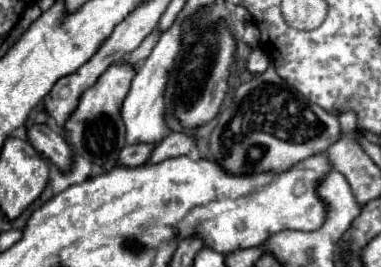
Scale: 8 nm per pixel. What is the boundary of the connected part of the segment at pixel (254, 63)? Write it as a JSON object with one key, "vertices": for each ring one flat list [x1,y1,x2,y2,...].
{"vertices":[[254,47,252,53,250,53,250,59,248,59,248,71,252,75,260,75,266,69,268,69,268,57,266,57,266,53,260,47]]}

